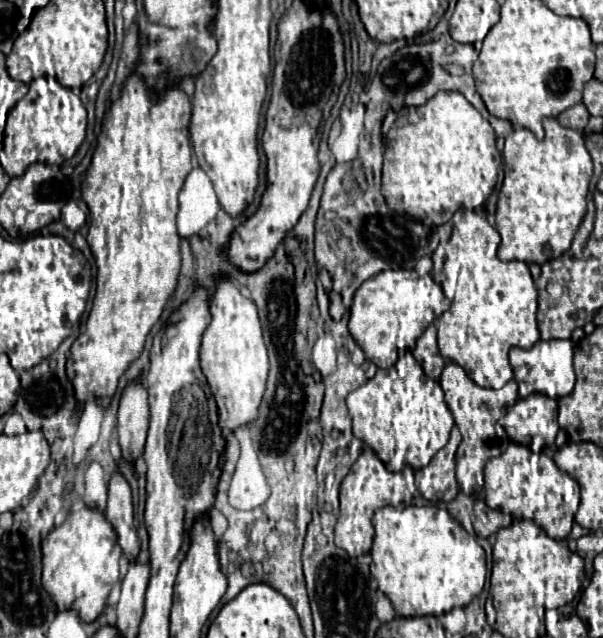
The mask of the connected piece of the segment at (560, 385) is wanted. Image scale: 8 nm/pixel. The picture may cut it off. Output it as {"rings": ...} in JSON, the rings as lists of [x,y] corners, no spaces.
{"rings":[[[570,339],[538,341],[530,349],[512,347],[510,349],[510,365],[514,369],[514,379],[518,383],[520,397],[528,397],[530,393],[544,393],[552,399],[568,395],[576,381],[574,369],[572,369],[575,348],[575,344]]]}

